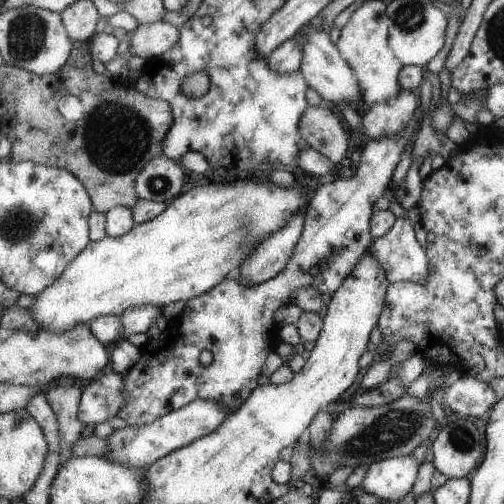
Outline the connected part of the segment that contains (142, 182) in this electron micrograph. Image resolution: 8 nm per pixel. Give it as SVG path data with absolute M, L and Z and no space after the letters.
M162 153L149 160L137 174L134 181L134 190L139 200L171 202L181 192L181 186L187 179L187 173L178 161L167 159Z

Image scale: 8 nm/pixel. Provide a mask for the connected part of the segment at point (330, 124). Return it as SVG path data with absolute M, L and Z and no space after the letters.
M309 106L299 121L299 130L312 150L339 166L347 150L348 134L331 110Z

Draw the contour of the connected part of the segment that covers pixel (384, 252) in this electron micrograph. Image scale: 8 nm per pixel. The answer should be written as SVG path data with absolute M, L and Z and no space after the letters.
M397 218L388 232L373 240L372 250L389 282L409 281L416 284L425 284L431 276L432 270L430 269L428 252L417 241L413 226L407 219Z

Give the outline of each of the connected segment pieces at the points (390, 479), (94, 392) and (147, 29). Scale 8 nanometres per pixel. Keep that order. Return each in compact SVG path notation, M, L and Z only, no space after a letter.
M409 454L377 460L366 467L367 472L359 482L361 490L374 495L379 502L397 503L411 491L419 464Z
M123 373L100 375L83 388L79 418L88 426L107 422L109 418L118 416L121 406L128 400Z
M162 21L138 25L129 36L129 52L146 60L159 59L178 37L178 28Z

